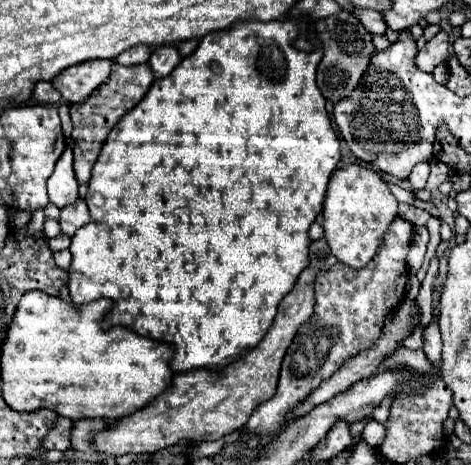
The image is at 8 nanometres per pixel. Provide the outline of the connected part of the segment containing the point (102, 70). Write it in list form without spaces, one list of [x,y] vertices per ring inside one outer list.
[[[95,59],[89,63],[81,63],[77,67],[67,67],[57,75],[51,83],[69,103],[81,103],[89,97],[101,83],[105,83],[111,75],[113,61]]]

